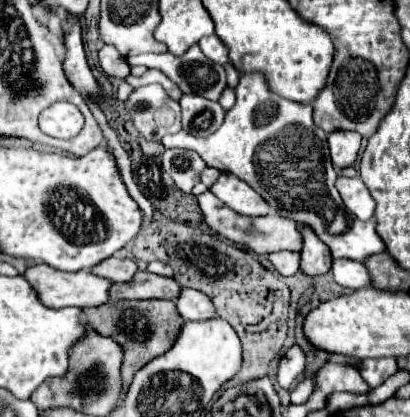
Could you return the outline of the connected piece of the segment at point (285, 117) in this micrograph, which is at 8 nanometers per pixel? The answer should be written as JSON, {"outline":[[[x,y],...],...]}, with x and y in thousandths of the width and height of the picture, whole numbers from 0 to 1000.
{"outline":[[[637,173],[588,177],[573,221],[578,245],[524,321],[480,331],[441,312],[402,326],[393,336],[398,350],[476,360],[505,398],[573,417],[627,456],[671,508],[720,532],[749,532],[807,595],[812,619],[890,624],[895,614],[939,604],[939,580],[915,556],[915,528],[871,528],[837,494],[817,456],[822,417],[807,398],[798,321],[763,297],[759,254],[695,240],[661,221]]]}

